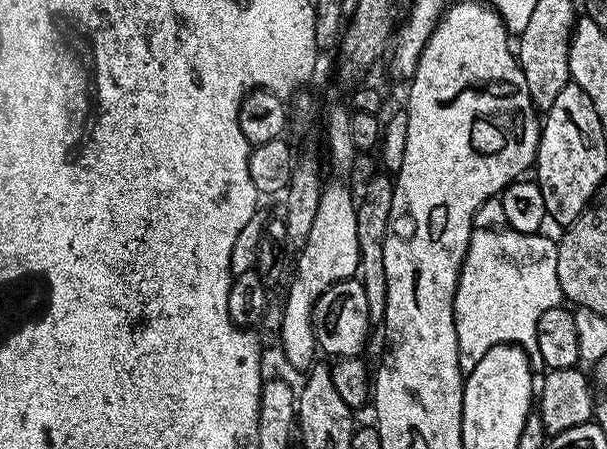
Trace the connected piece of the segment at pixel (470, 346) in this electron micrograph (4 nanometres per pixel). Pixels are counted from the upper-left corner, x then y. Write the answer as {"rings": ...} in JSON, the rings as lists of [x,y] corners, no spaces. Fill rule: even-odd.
{"rings":[[[473,228],[472,238],[460,268],[458,287],[454,295],[454,323],[458,331],[458,363],[460,372],[467,375],[487,357],[492,349],[519,347],[525,354],[536,353],[538,347],[538,319],[548,309],[561,304],[562,294],[558,283],[559,244],[540,233],[515,233],[510,228]]]}

